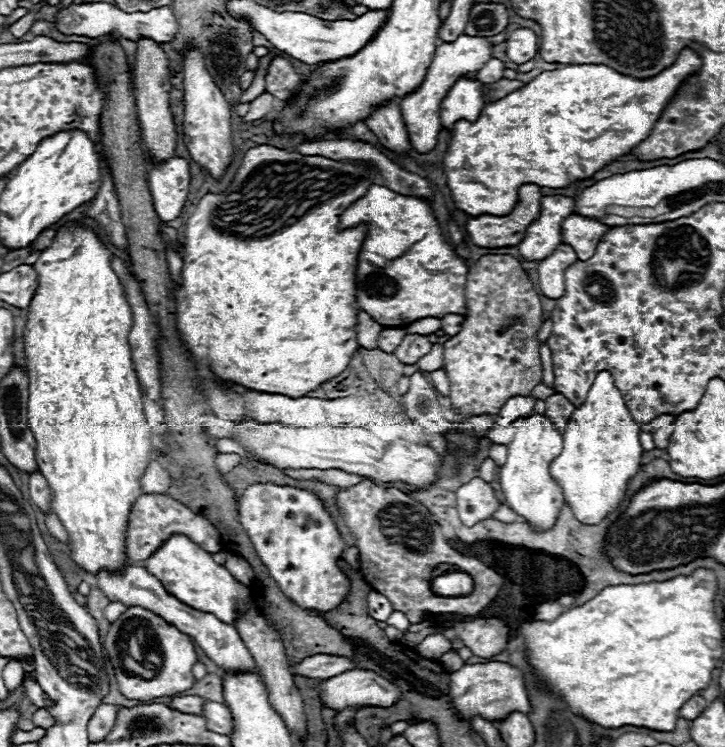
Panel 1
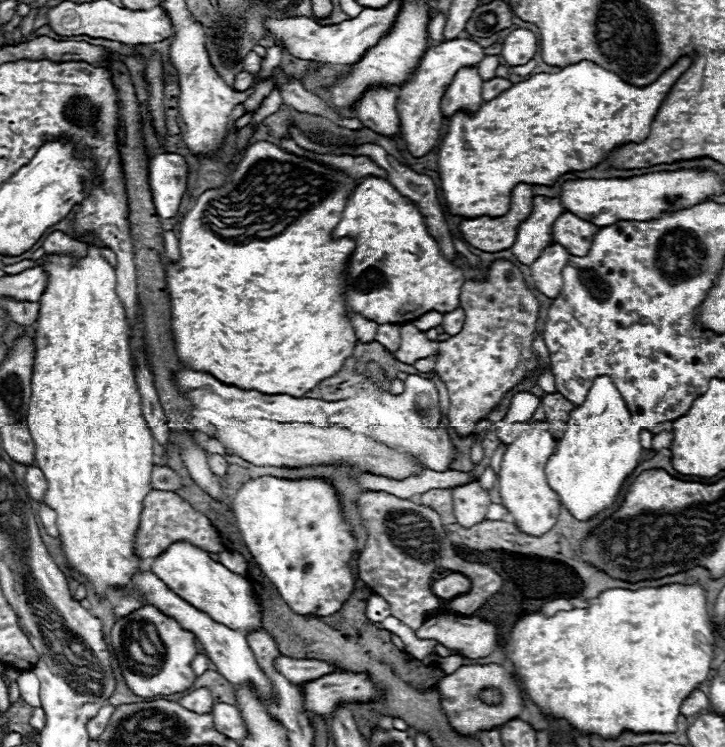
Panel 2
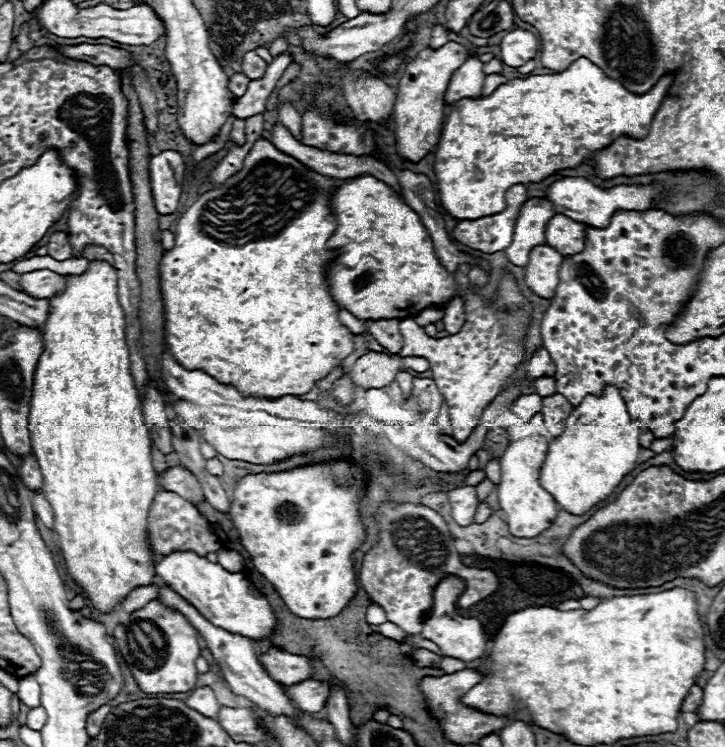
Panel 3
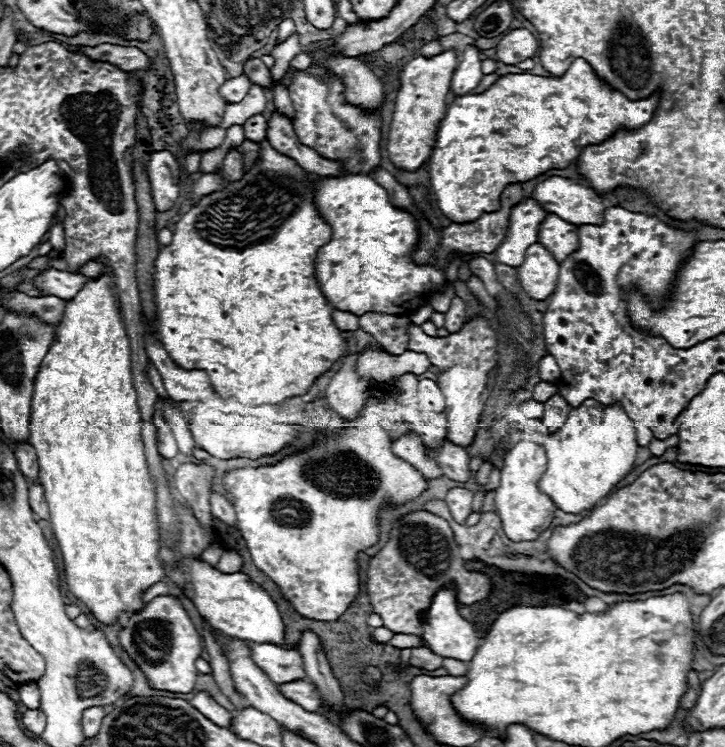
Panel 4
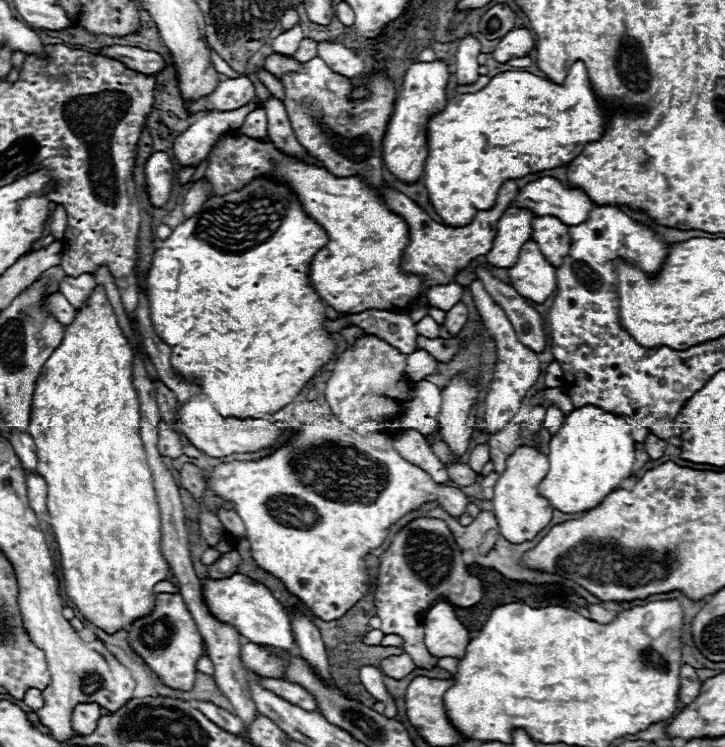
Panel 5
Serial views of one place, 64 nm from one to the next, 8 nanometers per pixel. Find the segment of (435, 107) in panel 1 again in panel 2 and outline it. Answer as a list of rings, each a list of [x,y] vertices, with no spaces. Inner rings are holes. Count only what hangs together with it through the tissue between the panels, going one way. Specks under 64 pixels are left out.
[[[464,38],[442,42],[424,52],[414,74],[398,90],[398,102],[396,102],[396,112],[400,116],[400,134],[406,144],[406,150],[412,156],[420,158],[438,146],[440,134],[432,134],[432,132],[440,132],[440,128],[442,128],[444,116],[440,110],[440,100],[442,100],[446,88],[450,86],[454,74],[462,66],[476,66],[482,58],[484,58],[482,46],[472,40],[464,40]]]

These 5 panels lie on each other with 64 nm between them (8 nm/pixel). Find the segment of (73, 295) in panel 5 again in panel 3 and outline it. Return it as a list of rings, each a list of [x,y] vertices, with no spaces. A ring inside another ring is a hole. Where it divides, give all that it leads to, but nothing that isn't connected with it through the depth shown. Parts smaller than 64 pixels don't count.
[[[34,270],[34,272],[26,272],[20,284],[22,284],[22,292],[34,298],[48,298],[66,288],[66,278],[52,270]]]

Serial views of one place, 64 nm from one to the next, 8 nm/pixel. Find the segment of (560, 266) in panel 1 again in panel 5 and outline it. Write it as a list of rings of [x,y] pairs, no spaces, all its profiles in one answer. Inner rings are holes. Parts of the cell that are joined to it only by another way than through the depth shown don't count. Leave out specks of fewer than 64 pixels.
[[[532,240],[520,248],[516,264],[508,268],[508,278],[522,298],[536,304],[542,304],[556,290],[556,268],[548,264]]]

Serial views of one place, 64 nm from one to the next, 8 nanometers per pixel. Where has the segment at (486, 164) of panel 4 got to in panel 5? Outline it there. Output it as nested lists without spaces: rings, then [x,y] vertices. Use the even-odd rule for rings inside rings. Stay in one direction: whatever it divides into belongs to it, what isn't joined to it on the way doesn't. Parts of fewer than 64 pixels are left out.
[[[580,60],[570,66],[564,84],[554,84],[530,72],[500,72],[492,76],[482,90],[450,98],[446,102],[446,108],[428,120],[428,156],[424,162],[422,180],[428,190],[430,204],[446,226],[466,226],[476,214],[466,210],[492,208],[498,188],[506,180],[564,166],[582,152],[580,146],[598,140],[602,132],[604,110],[592,94],[586,66]]]

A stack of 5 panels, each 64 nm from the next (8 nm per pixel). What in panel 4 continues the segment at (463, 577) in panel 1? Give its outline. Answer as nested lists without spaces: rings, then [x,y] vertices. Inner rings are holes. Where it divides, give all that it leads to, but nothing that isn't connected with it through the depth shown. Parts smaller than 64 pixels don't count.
[[[452,586],[440,590],[434,596],[434,600],[428,608],[426,624],[424,624],[424,640],[434,654],[438,654],[442,658],[456,658],[462,662],[468,662],[472,658],[474,650],[478,648],[480,638],[478,638],[474,626],[458,614],[458,602],[456,602],[456,594],[454,594]]]

